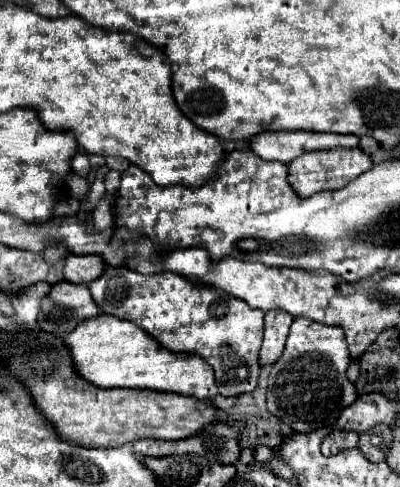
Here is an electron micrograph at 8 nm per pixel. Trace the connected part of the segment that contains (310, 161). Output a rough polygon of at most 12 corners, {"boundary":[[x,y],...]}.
{"boundary":[[354,149],[296,157],[290,183],[300,197],[340,189],[372,167]]}

